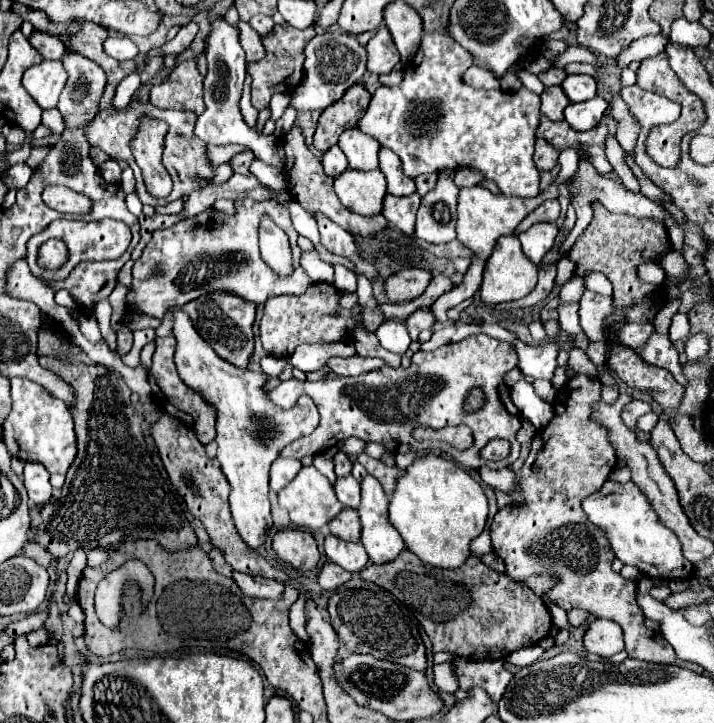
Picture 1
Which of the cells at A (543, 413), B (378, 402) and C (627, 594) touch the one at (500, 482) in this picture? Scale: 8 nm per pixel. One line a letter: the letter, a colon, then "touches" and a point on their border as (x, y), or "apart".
A: apart
B: touches (499, 468)
C: touches (518, 482)

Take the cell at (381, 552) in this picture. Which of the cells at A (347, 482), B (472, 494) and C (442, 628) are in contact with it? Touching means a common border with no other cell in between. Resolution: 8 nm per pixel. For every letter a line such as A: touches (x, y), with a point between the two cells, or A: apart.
A: touches (360, 495)
B: touches (393, 526)
C: touches (388, 561)

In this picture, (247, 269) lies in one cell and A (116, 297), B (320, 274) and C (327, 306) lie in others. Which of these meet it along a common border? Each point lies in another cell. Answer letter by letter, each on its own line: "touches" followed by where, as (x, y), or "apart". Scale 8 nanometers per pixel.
A: touches (126, 299)
B: touches (303, 270)
C: touches (288, 294)

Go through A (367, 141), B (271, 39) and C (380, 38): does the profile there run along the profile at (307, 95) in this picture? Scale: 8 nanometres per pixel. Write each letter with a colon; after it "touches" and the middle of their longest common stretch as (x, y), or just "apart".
A: apart
B: touches (304, 53)
C: touches (366, 56)

